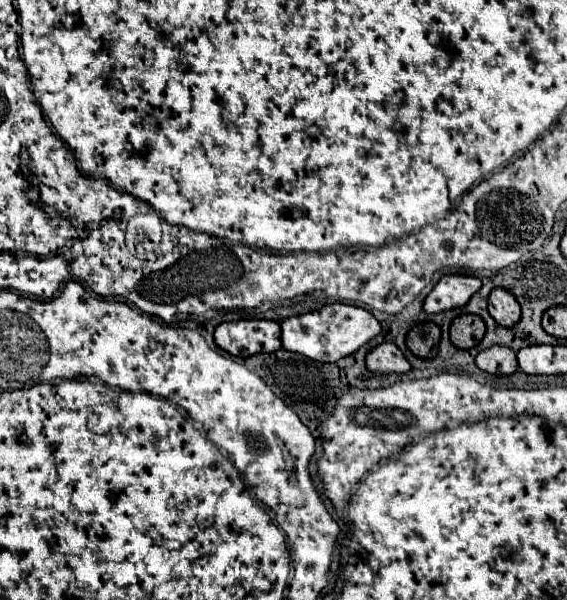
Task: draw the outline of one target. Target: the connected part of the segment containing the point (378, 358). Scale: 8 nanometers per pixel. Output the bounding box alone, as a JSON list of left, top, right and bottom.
[366,342,412,374]

